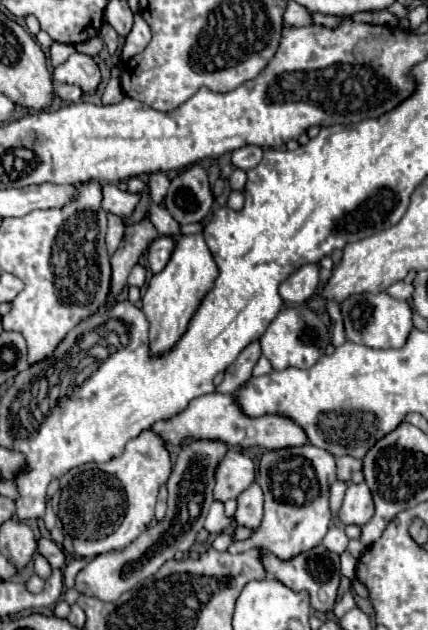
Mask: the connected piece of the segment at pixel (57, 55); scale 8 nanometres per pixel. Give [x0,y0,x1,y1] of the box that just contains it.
[50,43,74,67]

